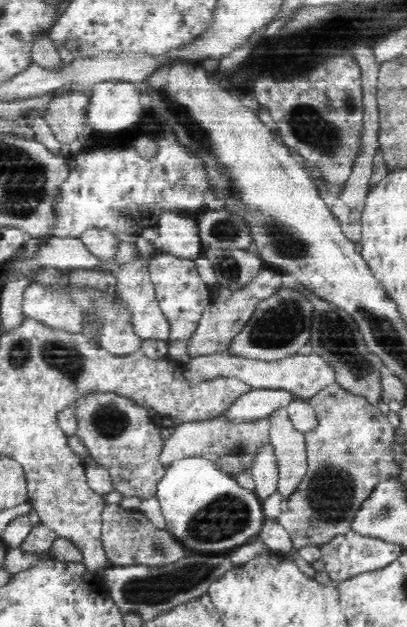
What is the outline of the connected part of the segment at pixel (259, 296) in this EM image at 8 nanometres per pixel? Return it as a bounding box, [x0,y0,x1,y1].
[188,268,283,358]

